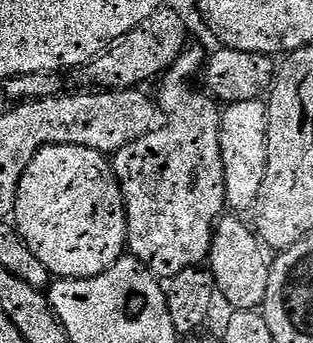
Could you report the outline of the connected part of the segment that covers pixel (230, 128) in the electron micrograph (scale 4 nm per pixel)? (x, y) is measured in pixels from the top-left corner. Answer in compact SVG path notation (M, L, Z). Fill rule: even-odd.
M258 99L248 102L236 102L235 104L227 104L221 109L222 113L222 129L220 130L220 154L224 162L224 182L226 183L226 202L231 209L235 208L235 213L246 214L253 209L254 205L258 203L258 195L264 186L264 178L268 170L268 118L270 117L270 109L265 99Z

